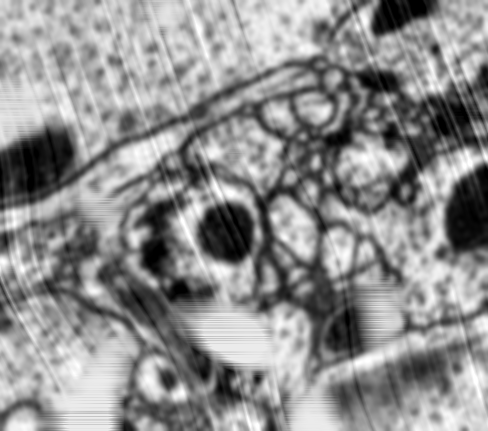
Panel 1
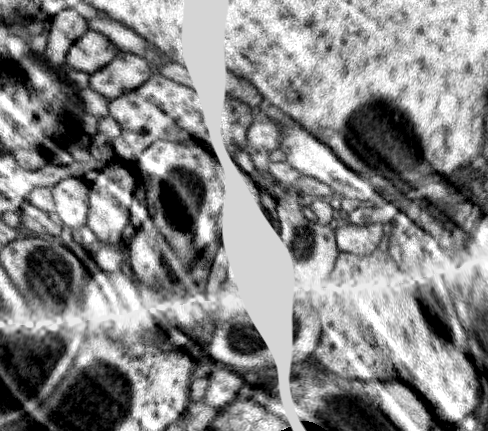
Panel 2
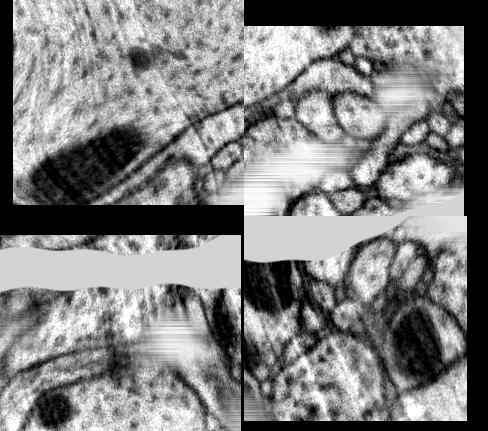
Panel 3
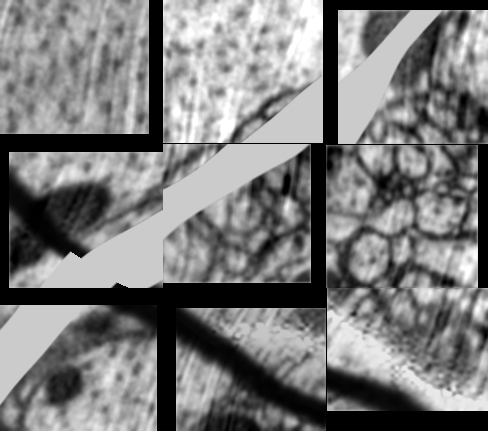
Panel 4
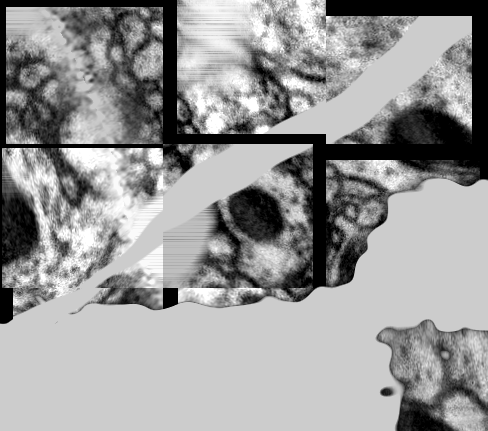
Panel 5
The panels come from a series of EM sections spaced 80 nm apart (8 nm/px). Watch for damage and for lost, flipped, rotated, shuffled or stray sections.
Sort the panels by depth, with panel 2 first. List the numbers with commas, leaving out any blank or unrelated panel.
2, 5, 1, 3, 4

